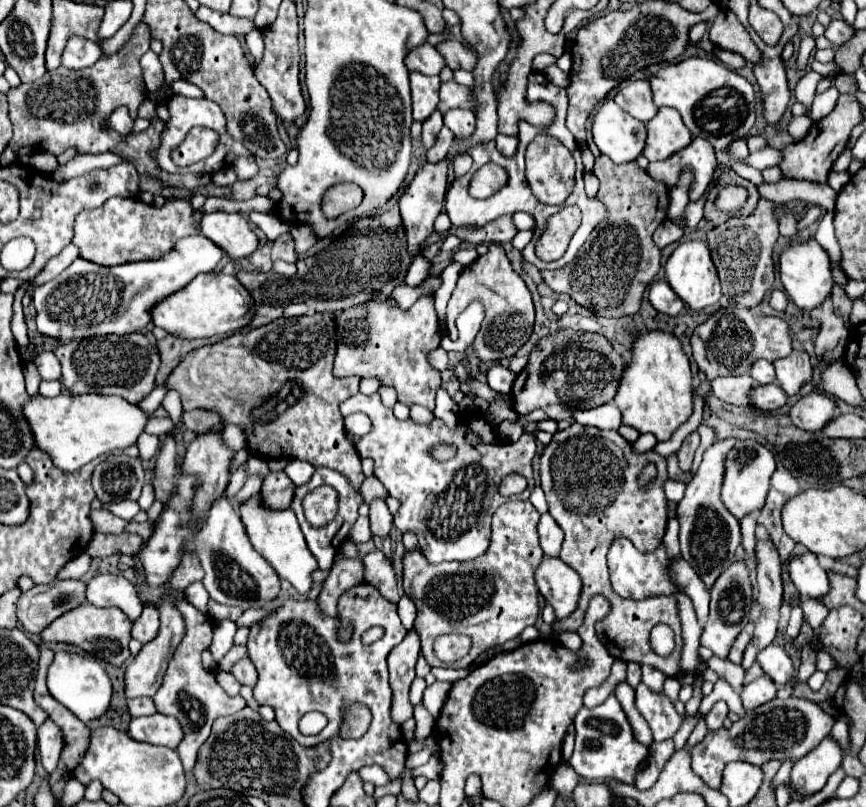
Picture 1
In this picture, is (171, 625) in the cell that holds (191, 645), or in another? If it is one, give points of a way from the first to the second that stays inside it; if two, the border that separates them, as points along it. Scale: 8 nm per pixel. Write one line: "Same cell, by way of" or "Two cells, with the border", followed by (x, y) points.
Two cells, with the border (159, 689), (159, 687), (162, 687), (168, 664), (176, 648), (185, 638), (187, 630), (183, 614), (178, 610), (178, 607), (175, 607), (176, 601)

